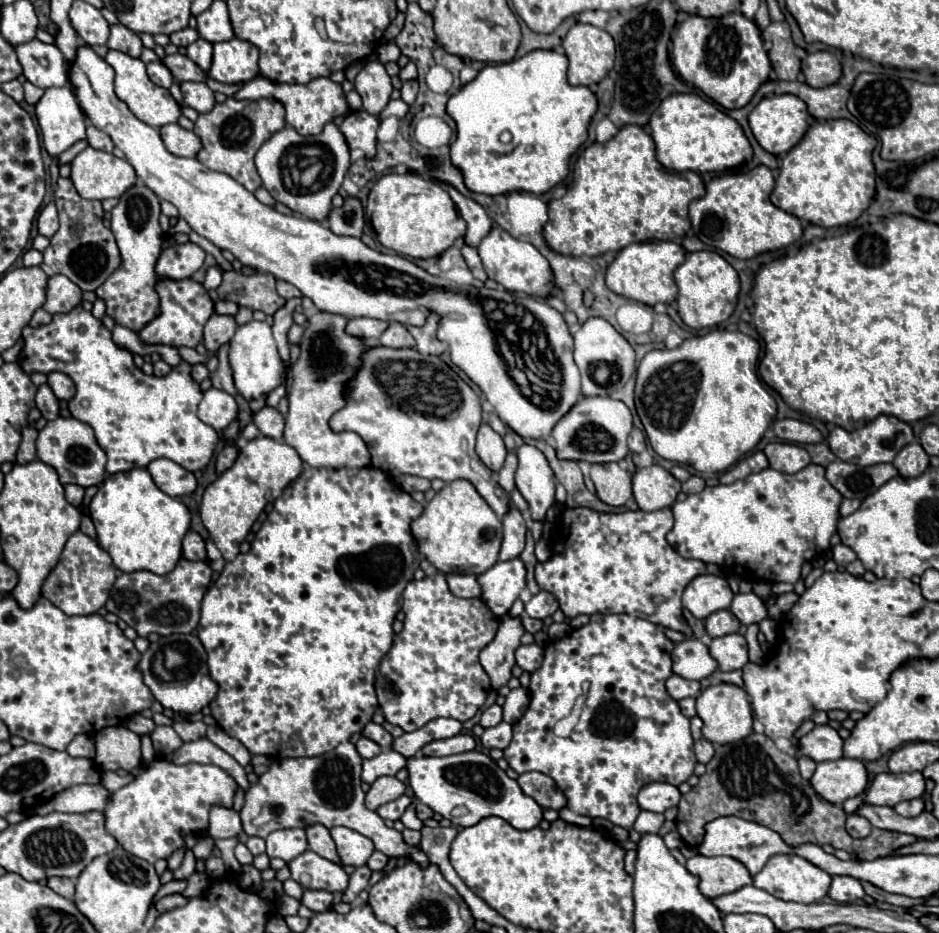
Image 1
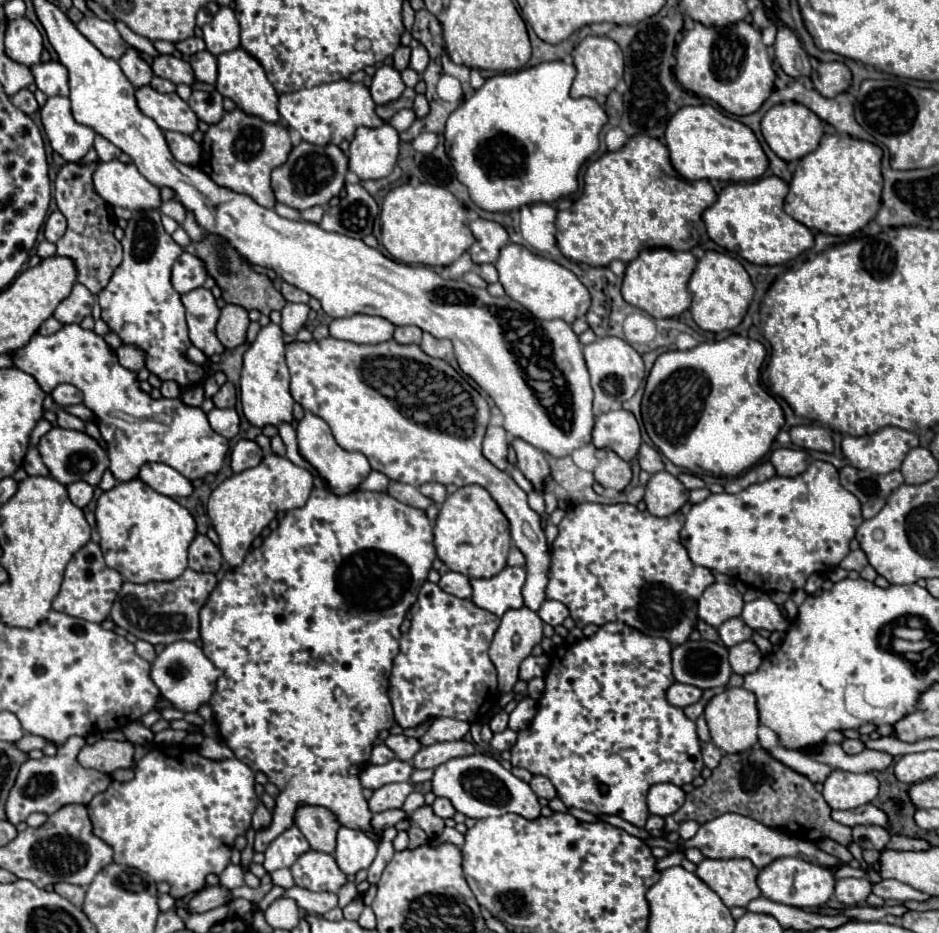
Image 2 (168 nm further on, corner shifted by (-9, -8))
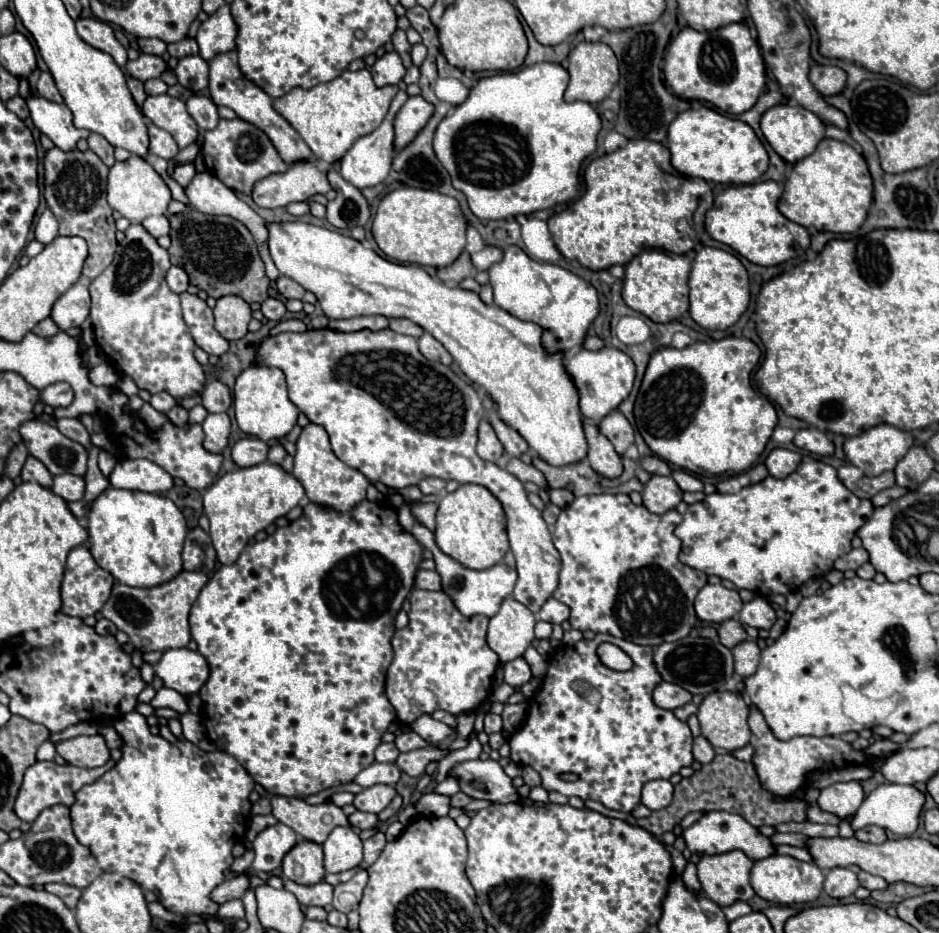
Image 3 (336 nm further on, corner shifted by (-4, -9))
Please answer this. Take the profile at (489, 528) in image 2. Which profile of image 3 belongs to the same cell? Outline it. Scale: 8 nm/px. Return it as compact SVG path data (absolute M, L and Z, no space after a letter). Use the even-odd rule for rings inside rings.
M462 484L458 490L446 494L440 500L434 536L438 548L444 554L474 570L486 570L502 562L504 554L508 552L504 508L500 500L480 484Z

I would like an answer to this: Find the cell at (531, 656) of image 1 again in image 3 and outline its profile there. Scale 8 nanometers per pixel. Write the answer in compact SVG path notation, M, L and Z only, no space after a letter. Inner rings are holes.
M516 658L504 666L504 682L514 688L524 686L530 678L532 678L532 672L524 658Z

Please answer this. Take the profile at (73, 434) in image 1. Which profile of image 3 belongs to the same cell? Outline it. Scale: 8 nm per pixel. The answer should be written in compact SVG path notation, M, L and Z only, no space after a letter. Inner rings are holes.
M32 418L20 426L20 436L28 452L38 458L50 474L86 474L86 450L78 442L66 438L56 426Z

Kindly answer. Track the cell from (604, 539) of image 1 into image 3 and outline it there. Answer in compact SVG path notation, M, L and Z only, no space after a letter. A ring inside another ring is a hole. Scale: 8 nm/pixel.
M628 494L580 496L564 506L552 534L554 546L562 556L560 584L554 598L570 606L572 628L612 634L642 646L660 646L662 642L676 642L688 636L698 620L694 598L708 582L708 576L678 560L682 542L674 536L674 528L680 522L682 516L676 510L652 514L644 506L634 504Z

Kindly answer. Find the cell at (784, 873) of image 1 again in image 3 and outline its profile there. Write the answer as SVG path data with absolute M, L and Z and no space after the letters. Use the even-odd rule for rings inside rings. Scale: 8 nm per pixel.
M772 854L764 860L756 860L752 866L752 888L754 888L754 892L760 898L776 902L776 904L792 906L792 904L814 902L822 892L822 884L824 884L824 872L818 866L814 866L810 862L800 862L792 856Z

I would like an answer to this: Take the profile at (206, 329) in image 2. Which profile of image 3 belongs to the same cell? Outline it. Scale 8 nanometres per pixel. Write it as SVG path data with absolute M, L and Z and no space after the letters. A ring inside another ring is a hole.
M188 292L180 294L182 300L182 314L184 314L184 322L190 328L190 334L196 342L196 346L200 346L202 350L206 350L208 354L216 354L222 356L230 342L224 340L216 328L214 328L214 316L212 310L208 308L208 304L204 300L200 300L198 296L192 296Z

